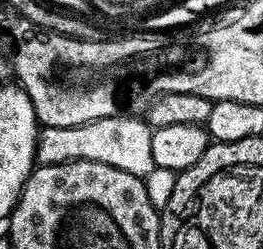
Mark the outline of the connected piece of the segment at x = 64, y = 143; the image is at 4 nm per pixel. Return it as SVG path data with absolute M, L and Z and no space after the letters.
M121 112L102 120L90 120L90 124L78 124L70 128L43 127L40 139L36 142L37 163L49 166L90 160L98 164L110 164L114 168L122 168L122 172L130 172L145 179L156 168L154 152L150 149L153 127L149 126L143 117L127 118L126 114Z

